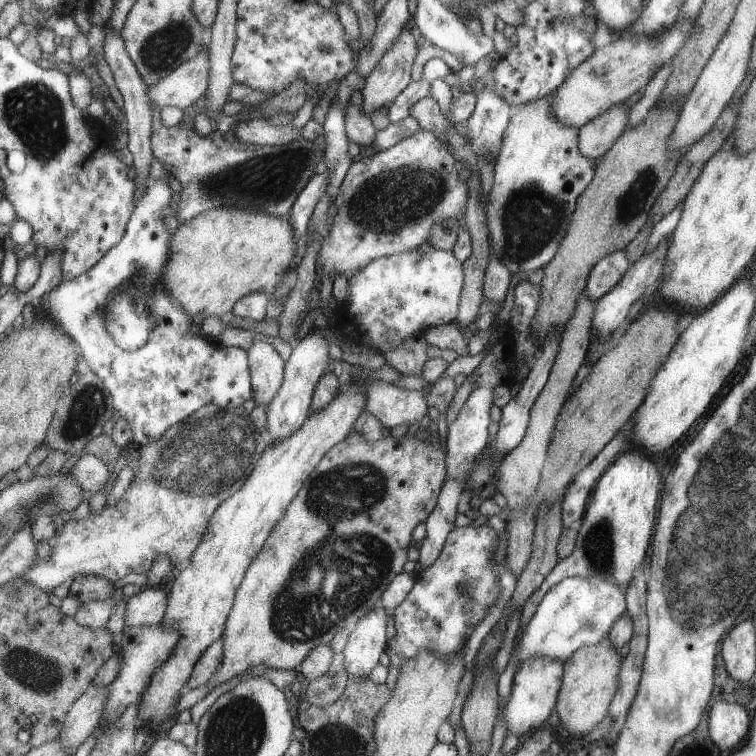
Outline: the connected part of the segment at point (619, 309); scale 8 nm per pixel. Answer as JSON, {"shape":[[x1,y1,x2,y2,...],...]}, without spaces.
{"shape":[[672,233,668,236,664,236,658,246,648,252,648,254,643,254,636,264,632,264,630,268,626,271,626,274,622,277,622,280,604,296,601,296,597,300,597,307,594,310,594,316,592,316,592,328,590,328,590,340,594,342,594,336,608,336,608,334,615,333,616,328,624,322,630,307,642,294,646,294,646,288,652,286,652,284,659,281,664,269,664,260,666,260,666,252,670,248,670,240,672,240]]}

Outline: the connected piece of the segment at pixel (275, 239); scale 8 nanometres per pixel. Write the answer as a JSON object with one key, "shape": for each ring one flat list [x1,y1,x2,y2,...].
{"shape":[[218,206,218,208,212,208,207,210,194,219,182,222,176,229,176,234,171,237,170,248,170,260,164,268,164,286,166,286,166,292,170,294,170,300,172,304,176,306,182,306,188,314,201,314,202,318,209,318,210,316,217,316,218,318,226,319,232,310,232,307,238,302,238,299,242,299,243,296,252,294,254,292,266,292,269,296,274,294,276,286,282,282,284,276,290,272,290,266,294,262,294,256,296,256,296,242,297,238,294,236,294,228,288,220,288,215,284,218,276,218,276,216,268,216,266,212,254,212,254,210,242,210,242,208,230,208,230,206]]}

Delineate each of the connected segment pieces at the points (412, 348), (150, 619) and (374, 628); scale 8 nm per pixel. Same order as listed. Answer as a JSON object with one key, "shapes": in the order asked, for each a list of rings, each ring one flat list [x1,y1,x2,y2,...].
{"shapes":[[[410,336,402,344,398,344,394,350,386,352,383,357,386,362,404,376,421,377,422,368,428,358,429,344,423,336]],[[143,586,140,592,128,597,125,626,161,624,167,604,168,595,161,587]],[[381,602,375,604,362,620,352,628,346,646,343,650,344,668,348,676,366,678,370,670,378,664,386,648,386,626,388,614]]]}

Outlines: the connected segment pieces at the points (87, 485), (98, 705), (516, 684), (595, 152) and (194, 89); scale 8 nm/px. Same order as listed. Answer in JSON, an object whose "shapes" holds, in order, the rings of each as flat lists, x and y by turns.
{"shapes":[[[85,450,81,452,78,460,71,468,71,474,80,482,82,491,100,492,106,486,110,471,108,471,105,460,88,454]],[[91,684,68,712,68,720,60,738,68,748,68,754,78,750,100,723,104,706,108,700,110,688,108,686,94,686]],[[534,656,528,658,522,666,517,670,512,682,512,690,508,704,504,706,504,711,501,712,502,718,508,724,508,735,514,734,518,738,528,730,542,726,550,712,554,710,556,704,556,696,559,696,559,690,562,686,564,674,564,663,562,660,552,660,552,658,542,658,542,656]],[[617,104,598,116,590,123,584,124,580,132,580,152,588,158,601,158,616,139,625,131,630,106]],[[209,46,200,48,194,58,184,62,170,75,164,75,158,84,148,87,148,100,152,107,176,106,183,111,199,102,208,90,210,74]]]}

